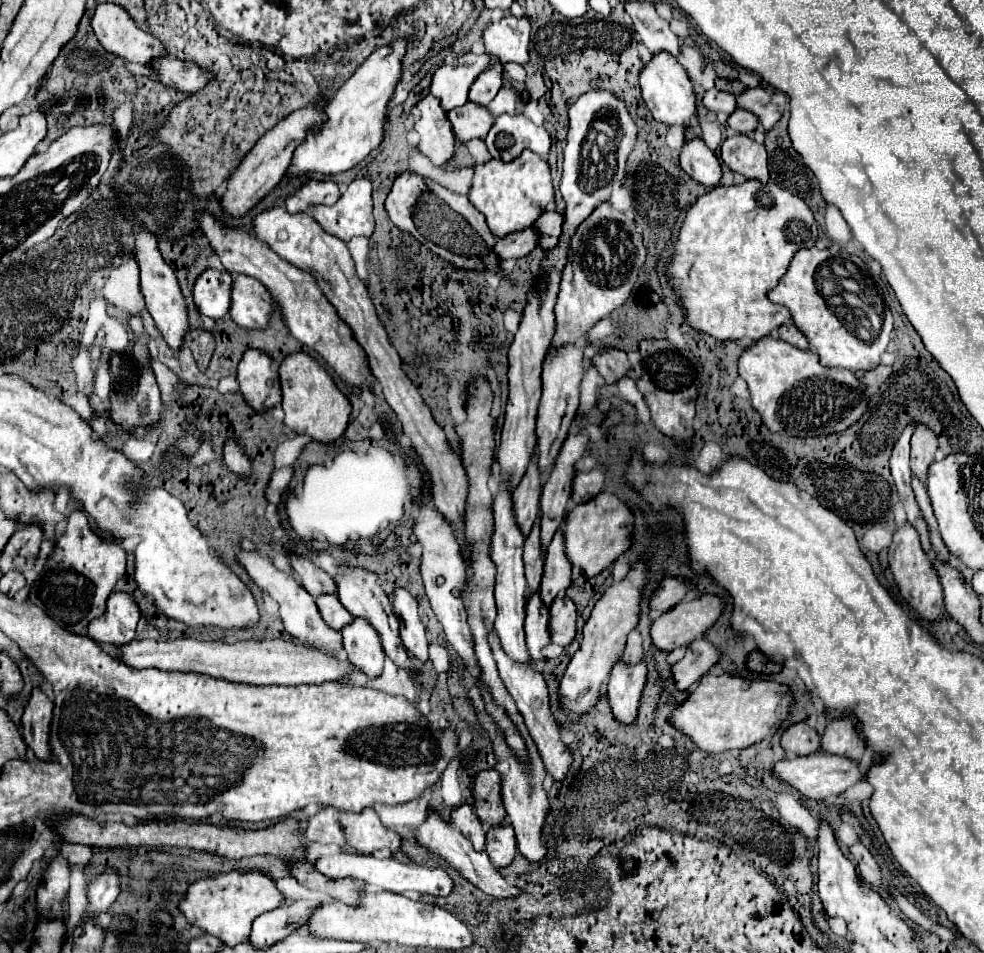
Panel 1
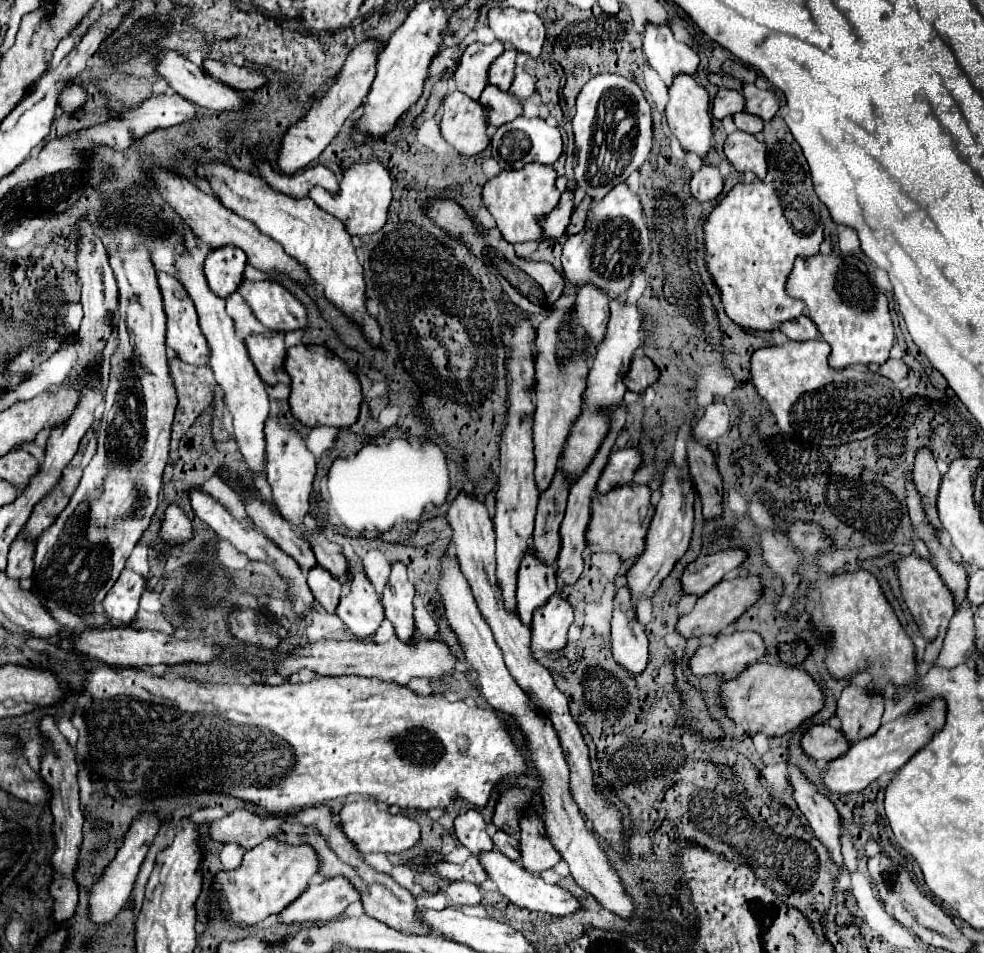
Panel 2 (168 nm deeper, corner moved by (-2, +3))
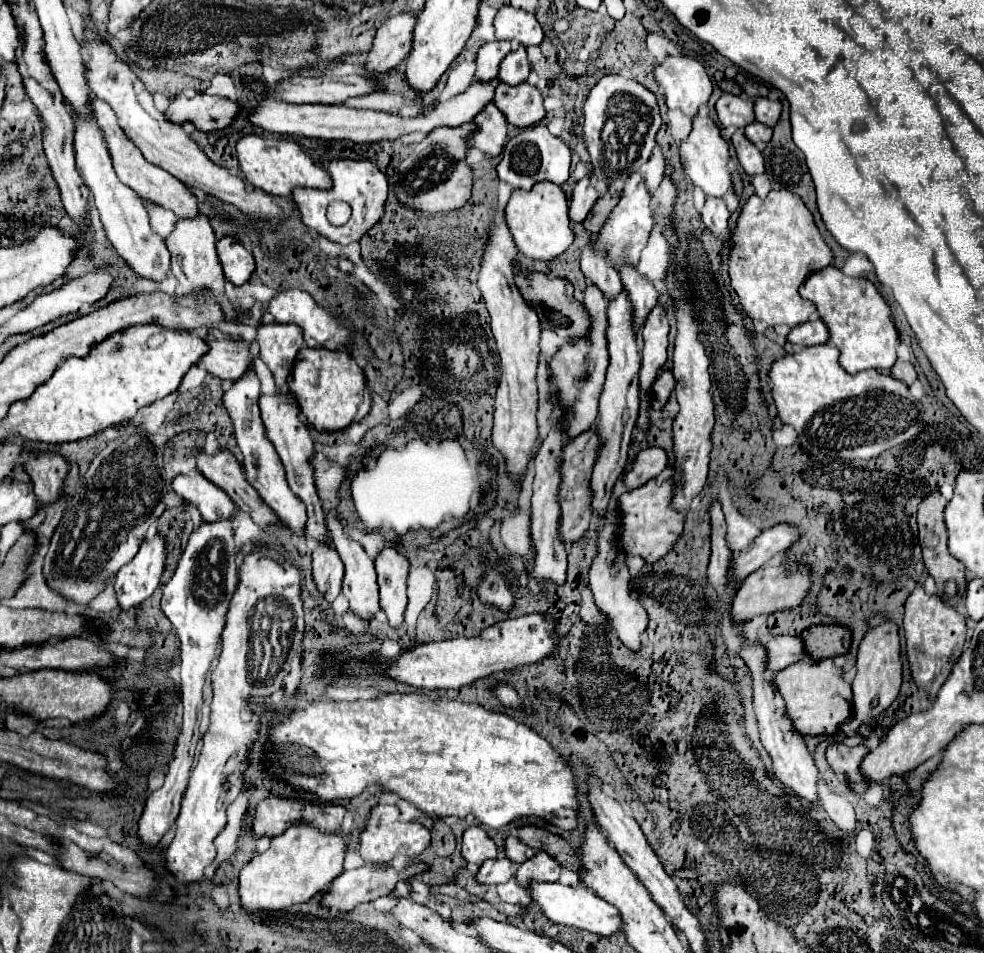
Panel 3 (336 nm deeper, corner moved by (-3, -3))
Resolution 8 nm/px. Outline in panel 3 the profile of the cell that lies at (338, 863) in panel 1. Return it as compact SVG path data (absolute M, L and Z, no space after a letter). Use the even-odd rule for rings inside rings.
M508 857L484 861L484 865L478 869L476 879L482 885L498 885L506 883L514 875L514 863Z

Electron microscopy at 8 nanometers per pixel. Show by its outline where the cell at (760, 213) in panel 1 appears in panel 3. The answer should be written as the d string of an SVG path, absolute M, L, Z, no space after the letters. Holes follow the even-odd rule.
M770 191L766 199L752 195L742 209L732 237L730 279L744 311L768 325L798 325L816 317L816 305L800 297L798 287L808 275L832 263L834 255L824 243L812 213L790 191Z

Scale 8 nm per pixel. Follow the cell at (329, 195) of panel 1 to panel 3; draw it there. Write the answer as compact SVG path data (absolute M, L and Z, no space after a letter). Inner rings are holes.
M252 133L252 135L244 135L236 143L236 153L244 179L252 183L256 189L262 189L264 193L290 195L294 187L316 187L316 189L330 187L328 173L324 173L324 169L320 169L296 141L264 139Z

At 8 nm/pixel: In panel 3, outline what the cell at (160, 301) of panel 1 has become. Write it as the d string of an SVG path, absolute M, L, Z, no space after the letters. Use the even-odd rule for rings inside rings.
M210 329L206 343L210 345L210 351L198 361L198 367L206 369L208 373L220 379L236 381L252 367L252 343L244 341L242 337L232 337L220 329Z

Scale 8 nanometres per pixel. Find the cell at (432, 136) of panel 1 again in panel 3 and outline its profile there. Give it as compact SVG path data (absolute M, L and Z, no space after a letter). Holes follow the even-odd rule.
M490 103L476 117L476 123L478 123L480 131L468 137L470 145L478 147L486 153L500 155L506 145L506 137L508 137L508 121L506 121L506 117L502 117L502 111L494 103Z

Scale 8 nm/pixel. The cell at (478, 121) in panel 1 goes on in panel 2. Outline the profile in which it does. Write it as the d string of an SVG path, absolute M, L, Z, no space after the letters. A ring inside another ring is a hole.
M487 85L483 89L479 103L485 107L485 115L489 115L489 125L493 127L509 123L521 115L521 103L513 95L503 93L493 85Z

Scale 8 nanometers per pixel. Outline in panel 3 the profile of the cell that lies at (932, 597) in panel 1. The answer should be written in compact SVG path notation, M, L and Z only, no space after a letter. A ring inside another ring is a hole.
M916 585L916 589L906 601L904 631L906 631L906 653L914 683L922 687L930 699L934 699L938 695L938 689L948 679L954 663L962 655L966 643L964 619L962 615L958 615L956 609L950 609L940 595L926 595L924 587Z

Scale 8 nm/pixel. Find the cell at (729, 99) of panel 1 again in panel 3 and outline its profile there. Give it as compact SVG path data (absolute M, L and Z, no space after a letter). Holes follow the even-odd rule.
M724 93L716 103L718 119L724 127L746 127L754 123L754 99L742 99L730 93Z

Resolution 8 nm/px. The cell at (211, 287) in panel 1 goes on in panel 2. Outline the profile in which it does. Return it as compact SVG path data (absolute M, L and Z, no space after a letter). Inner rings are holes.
M231 245L213 249L207 255L205 267L203 267L209 289L221 299L227 299L229 295L233 295L241 283L245 259L247 259L245 253Z

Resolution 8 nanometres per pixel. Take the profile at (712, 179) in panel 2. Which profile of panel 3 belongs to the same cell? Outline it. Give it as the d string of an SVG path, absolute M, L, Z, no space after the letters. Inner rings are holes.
M708 197L706 205L702 209L702 221L716 239L722 239L726 243L732 241L732 231L728 225L728 219L730 219L730 213L726 209L726 203L722 199Z

